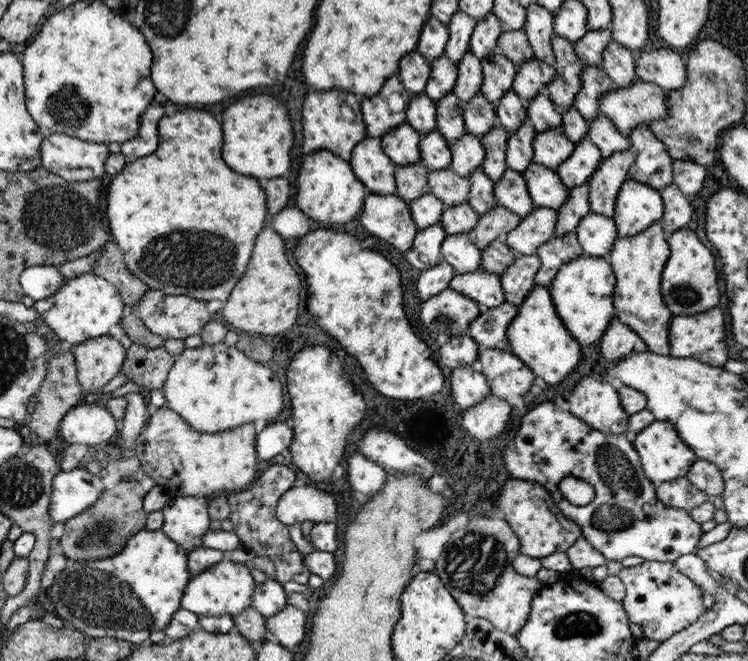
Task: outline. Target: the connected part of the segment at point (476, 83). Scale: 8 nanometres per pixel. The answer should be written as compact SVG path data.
M470 51L461 56L461 60L456 64L457 78L451 88L452 93L463 102L480 94L481 78L481 61Z

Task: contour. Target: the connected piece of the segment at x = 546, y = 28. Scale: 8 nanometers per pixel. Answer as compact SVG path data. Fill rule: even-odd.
M533 2L525 8L525 22L523 22L522 28L525 38L533 50L534 58L542 60L549 66L553 66L552 24L553 14L539 4Z

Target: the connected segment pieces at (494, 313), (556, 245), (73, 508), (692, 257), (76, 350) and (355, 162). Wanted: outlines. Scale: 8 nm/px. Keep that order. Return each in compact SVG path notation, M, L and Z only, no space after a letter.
M505 300L497 308L482 308L479 316L469 324L468 336L479 347L509 351L505 330L516 312L517 307Z
M569 232L561 238L553 236L545 240L536 250L535 256L540 261L540 267L535 270L534 284L548 288L553 276L563 264L576 260L583 254L574 232Z
M75 466L68 471L59 471L51 482L47 514L55 524L64 524L73 515L79 514L92 505L104 491L103 484L83 466Z
M687 226L667 235L669 257L661 270L659 290L667 310L675 316L693 316L713 308L719 302L717 271L713 254L697 239Z
M105 334L75 344L70 350L75 359L77 382L82 390L93 393L119 373L126 349L119 341Z
M365 136L352 149L348 160L353 175L367 192L387 196L395 194L394 162L382 152L380 138Z

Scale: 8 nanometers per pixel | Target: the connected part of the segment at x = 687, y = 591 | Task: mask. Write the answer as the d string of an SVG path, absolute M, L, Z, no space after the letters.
M647 560L631 567L621 567L618 574L624 586L623 612L631 623L641 627L642 638L663 642L698 620L707 612L702 606L702 592L672 562Z

